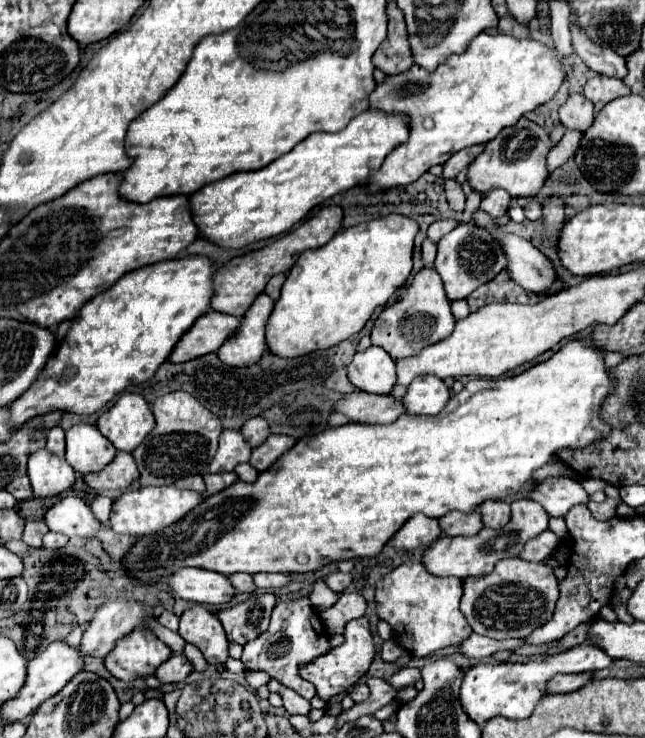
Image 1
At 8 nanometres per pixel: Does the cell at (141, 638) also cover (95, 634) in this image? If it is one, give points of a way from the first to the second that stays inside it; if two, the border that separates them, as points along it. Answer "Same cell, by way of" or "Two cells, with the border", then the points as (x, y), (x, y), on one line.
Two cells, with the border (103, 658), (114, 648), (116, 641), (119, 641), (122, 637), (127, 637), (137, 628), (150, 629), (160, 641), (168, 644), (173, 654)

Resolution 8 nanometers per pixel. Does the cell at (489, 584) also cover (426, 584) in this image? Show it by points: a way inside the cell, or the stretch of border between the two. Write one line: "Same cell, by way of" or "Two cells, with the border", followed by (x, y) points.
Two cells, with the border (463, 580), (463, 597), (461, 600), (460, 609), (462, 610), (464, 617), (466, 617), (468, 625), (470, 625), (470, 627), (473, 629), (473, 632)

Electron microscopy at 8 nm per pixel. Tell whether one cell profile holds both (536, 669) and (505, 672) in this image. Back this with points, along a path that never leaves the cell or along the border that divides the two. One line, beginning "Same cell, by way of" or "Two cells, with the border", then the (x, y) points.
Same cell, by way of (520, 670)

